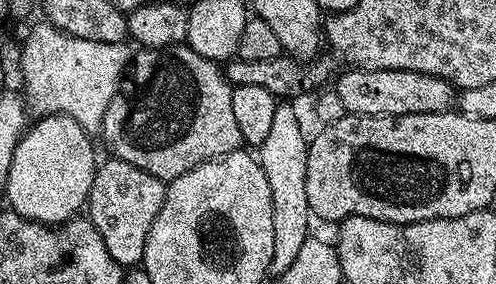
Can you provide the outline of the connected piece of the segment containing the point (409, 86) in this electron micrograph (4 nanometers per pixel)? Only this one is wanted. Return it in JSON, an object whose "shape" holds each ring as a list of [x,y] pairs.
{"shape":[[[350,67],[336,77],[335,91],[351,116],[402,116],[448,112],[455,104],[455,89],[443,78],[411,70],[367,70]]]}

